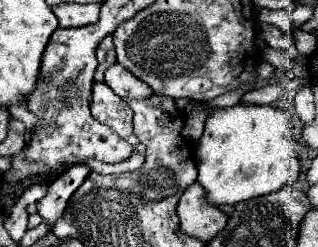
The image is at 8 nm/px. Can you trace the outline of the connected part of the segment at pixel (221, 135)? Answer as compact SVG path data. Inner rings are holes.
M271 106L219 108L205 120L203 136L197 140L197 182L205 190L205 202L213 206L239 204L257 196L277 192L299 176L299 158L285 138L289 116Z

